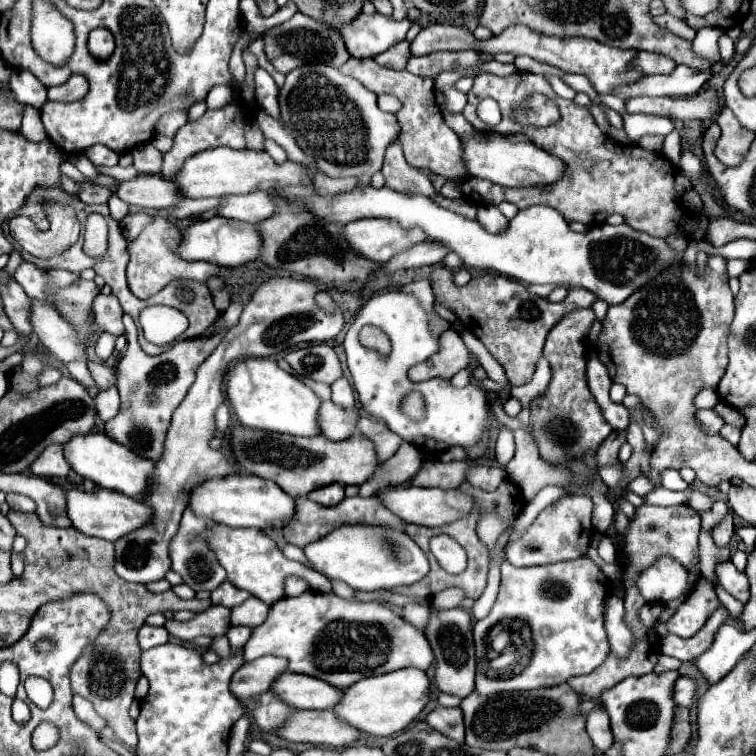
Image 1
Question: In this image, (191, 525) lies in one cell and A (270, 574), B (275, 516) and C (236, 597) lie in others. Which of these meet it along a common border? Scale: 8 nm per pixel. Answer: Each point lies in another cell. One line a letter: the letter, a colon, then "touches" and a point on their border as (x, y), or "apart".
A: touches (214, 551)
B: touches (198, 516)
C: touches (218, 585)

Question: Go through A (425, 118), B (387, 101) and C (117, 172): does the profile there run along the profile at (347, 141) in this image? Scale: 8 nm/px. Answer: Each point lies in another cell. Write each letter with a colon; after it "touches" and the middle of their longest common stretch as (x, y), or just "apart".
A: touches (358, 80)
B: touches (380, 107)
C: apart

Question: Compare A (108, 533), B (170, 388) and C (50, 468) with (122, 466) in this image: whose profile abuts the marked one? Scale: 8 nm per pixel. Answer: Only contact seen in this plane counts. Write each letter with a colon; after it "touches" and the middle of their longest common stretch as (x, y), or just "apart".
A: touches (120, 492)
B: touches (126, 446)
C: touches (64, 457)

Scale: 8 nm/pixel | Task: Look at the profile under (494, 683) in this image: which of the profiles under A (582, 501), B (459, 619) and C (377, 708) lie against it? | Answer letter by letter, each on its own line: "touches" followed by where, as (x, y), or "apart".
A: touches (542, 564)
B: touches (475, 654)
C: apart

